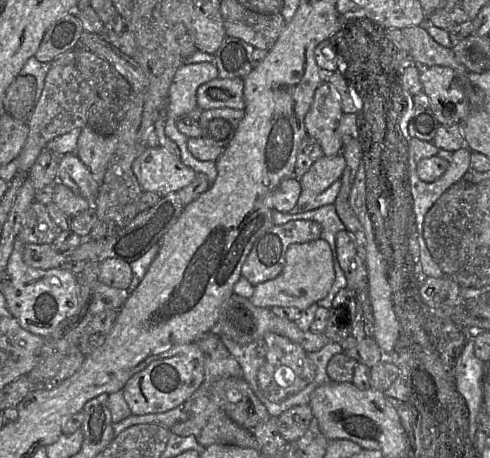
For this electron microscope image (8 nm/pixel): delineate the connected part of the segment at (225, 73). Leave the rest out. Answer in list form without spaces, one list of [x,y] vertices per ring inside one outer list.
[[[226,37],[214,54],[214,64],[219,78],[244,78],[252,70],[252,55],[255,47],[234,37]]]

